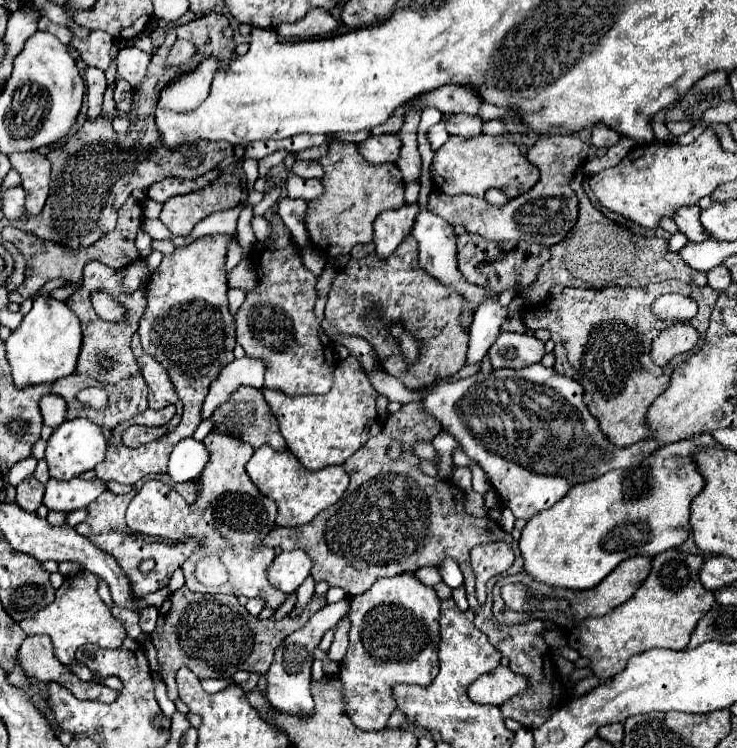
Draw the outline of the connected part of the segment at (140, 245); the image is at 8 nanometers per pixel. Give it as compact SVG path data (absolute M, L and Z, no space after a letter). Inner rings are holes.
M143 227L137 231L137 241L135 241L135 245L137 245L137 251L139 251L141 259L145 259L145 257L151 253L151 237L143 231Z

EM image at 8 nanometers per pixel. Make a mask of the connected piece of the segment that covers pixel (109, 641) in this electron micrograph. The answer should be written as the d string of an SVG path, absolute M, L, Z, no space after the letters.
M79 571L73 577L65 577L63 585L57 589L55 601L49 607L37 611L33 617L21 621L19 627L27 635L47 635L53 641L53 651L55 651L57 659L83 681L93 681L93 673L85 665L77 663L77 659L75 659L77 647L95 643L99 647L117 649L123 643L123 639L127 637L125 627L109 613L109 607L97 595L97 575L93 575L89 571Z

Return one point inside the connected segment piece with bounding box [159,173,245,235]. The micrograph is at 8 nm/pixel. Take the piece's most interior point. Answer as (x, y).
(181, 213)

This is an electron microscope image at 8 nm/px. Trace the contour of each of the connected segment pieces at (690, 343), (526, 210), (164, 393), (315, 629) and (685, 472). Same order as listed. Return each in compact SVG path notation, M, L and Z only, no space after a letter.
M675 323L653 339L651 359L655 365L667 365L675 355L691 351L697 341L699 333L689 323Z
M575 133L541 137L527 153L527 159L541 167L541 179L527 193L505 203L503 207L489 205L483 197L451 197L445 193L431 193L427 209L451 225L463 225L467 231L479 233L493 241L531 241L551 247L563 241L577 223L577 195L571 189L571 179L587 161L587 151L589 145L583 143Z
M133 333L133 339L131 339L131 349L133 349L133 355L139 363L139 369L141 369L141 375L149 387L149 407L151 409L163 409L167 405L174 404L177 406L176 416L182 416L183 406L180 398L177 397L177 391L167 375L167 371L163 369L161 363L157 363L153 357L149 357L143 347L139 345L139 335Z
M347 599L343 601L337 601L337 603L329 603L325 605L323 609L319 609L305 627L301 627L299 631L291 633L285 637L285 641L275 649L275 659L269 667L269 671L265 673L265 679L267 679L267 699L269 703L281 711L281 713L289 713L289 715L309 715L311 709L313 709L313 697L311 697L311 691L309 691L309 685L311 685L311 663L313 663L313 651L315 647L319 645L319 641L323 639L325 631L333 629L339 619L347 613L349 609L349 603Z
M697 435L687 441L659 447L657 453L649 455L641 463L641 467L645 469L645 489L641 491L641 497L631 497L631 499L625 497L625 471L609 471L593 481L573 485L569 493L561 501L557 501L551 509L541 511L527 521L523 535L519 539L521 555L525 559L525 571L533 579L553 587L593 589L621 561L629 557L635 555L655 557L669 549L679 549L685 543L691 529L689 525L691 501L705 487L705 479L697 471L697 465L693 465L693 453L697 449L707 449L713 445L717 445L717 441L711 435Z

